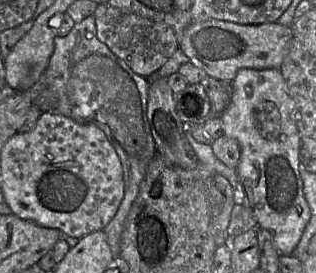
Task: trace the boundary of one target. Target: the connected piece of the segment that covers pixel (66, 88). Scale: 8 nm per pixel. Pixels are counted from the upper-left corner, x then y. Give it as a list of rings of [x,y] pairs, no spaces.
[[[89,16],[80,22],[75,22],[74,27],[66,36],[55,36],[54,51],[47,69],[43,74],[44,84],[52,88],[57,95],[55,111],[61,115],[72,118],[78,122],[95,124],[99,127],[118,154],[124,180],[124,198],[113,219],[106,225],[104,231],[107,241],[114,256],[119,255],[121,234],[129,215],[134,200],[136,199],[140,185],[144,180],[147,167],[156,156],[156,148],[146,118],[149,83],[151,79],[168,77],[176,73],[182,64],[189,62],[189,58],[178,49],[168,61],[154,74],[153,78],[145,78],[136,74],[120,58],[118,58],[96,35],[94,16]]]

